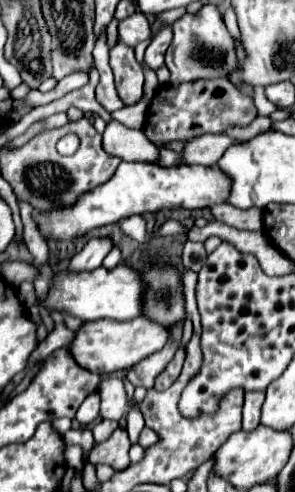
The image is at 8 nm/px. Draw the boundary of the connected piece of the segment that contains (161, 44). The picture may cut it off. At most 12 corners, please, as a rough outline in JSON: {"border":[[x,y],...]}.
{"border":[[170,26],[154,36],[146,48],[144,64],[156,72],[172,40]]}

